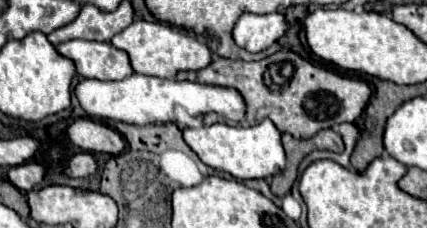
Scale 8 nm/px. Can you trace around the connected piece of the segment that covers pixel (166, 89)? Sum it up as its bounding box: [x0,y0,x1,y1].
[74,74,246,126]

